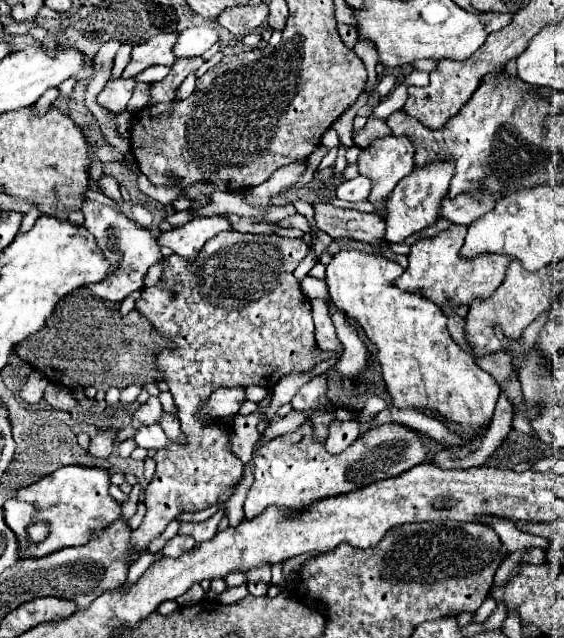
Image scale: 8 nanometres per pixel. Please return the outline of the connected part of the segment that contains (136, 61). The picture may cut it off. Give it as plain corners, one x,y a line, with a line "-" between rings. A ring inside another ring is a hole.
159,32
157,36
153,36
145,44
133,46
131,60
125,66
121,78
135,78
139,72
143,72
145,68
151,68
155,64
171,66
175,62
175,54
171,52
175,40
177,40
177,34

